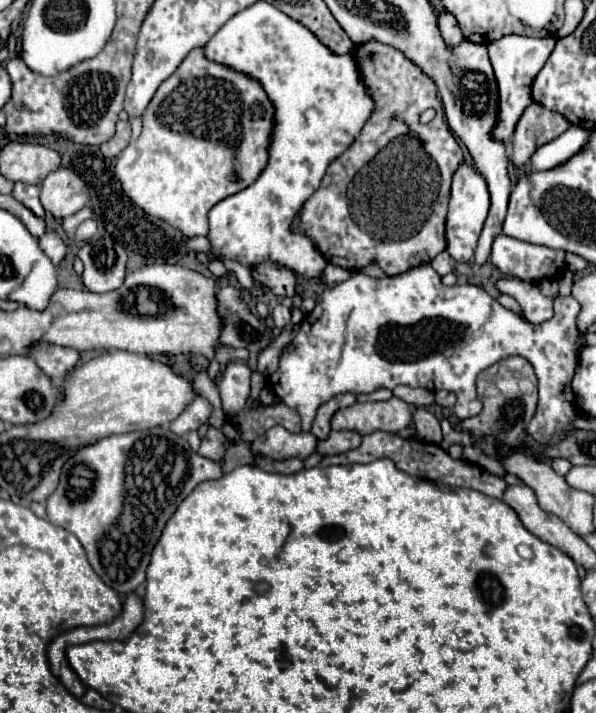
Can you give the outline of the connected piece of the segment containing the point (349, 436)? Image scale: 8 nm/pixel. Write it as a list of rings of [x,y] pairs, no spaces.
[[[331,430],[329,438],[317,442],[317,452],[327,456],[327,454],[343,454],[361,444],[361,434],[357,430]]]

